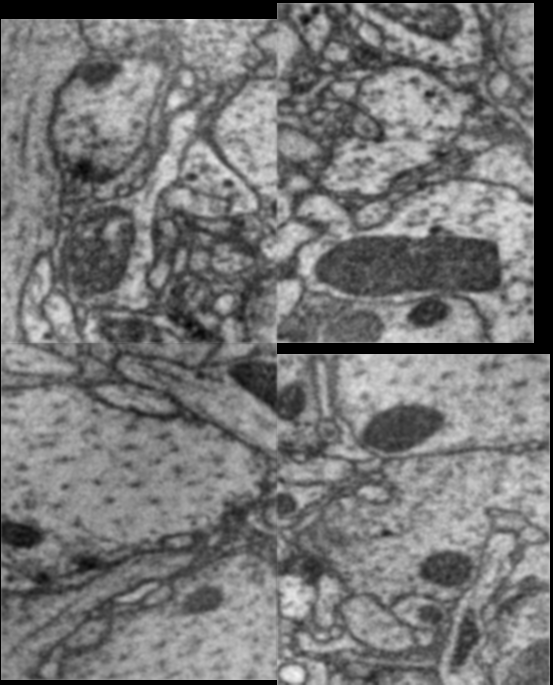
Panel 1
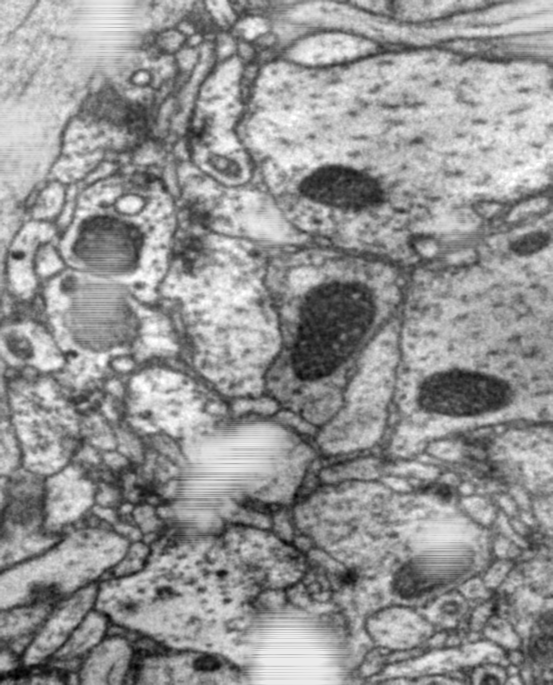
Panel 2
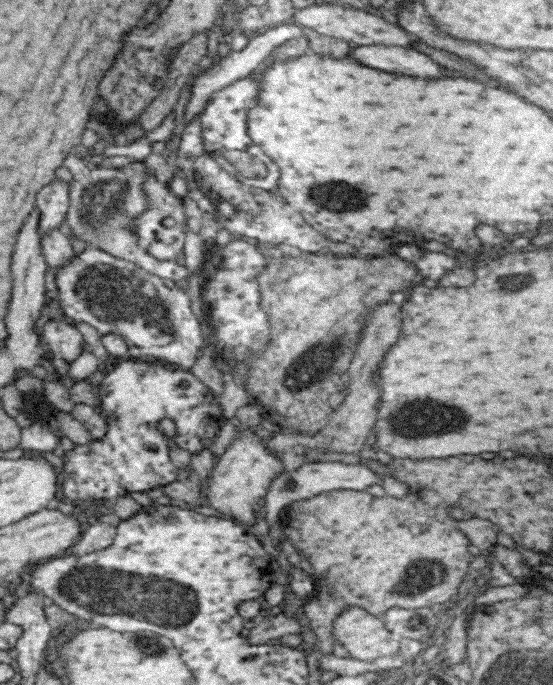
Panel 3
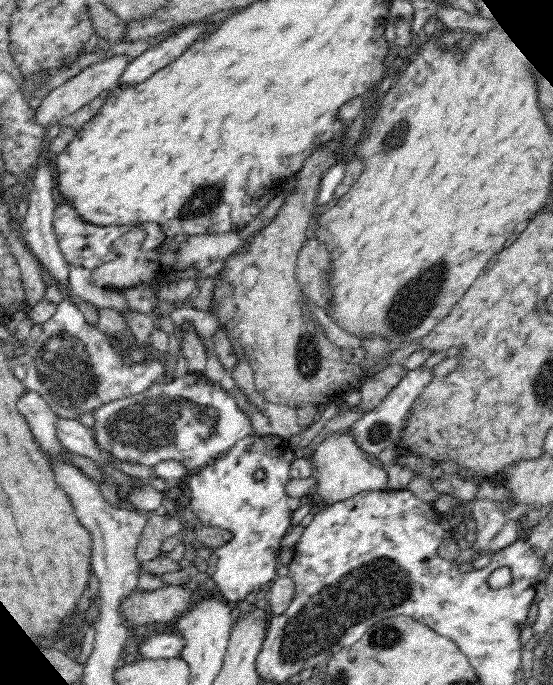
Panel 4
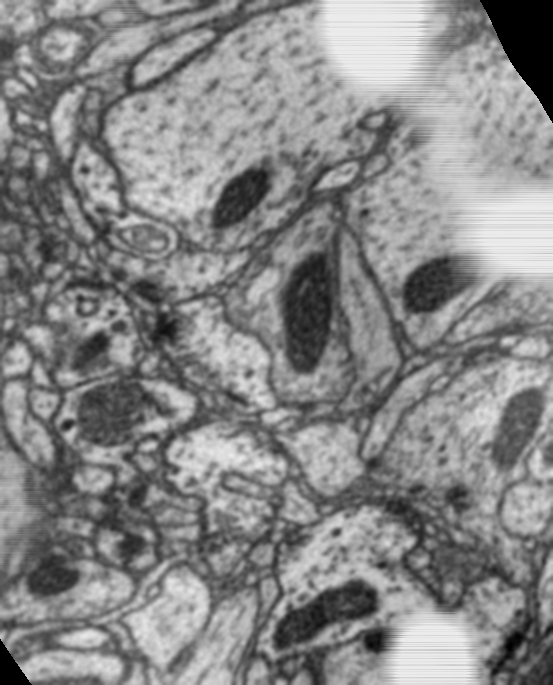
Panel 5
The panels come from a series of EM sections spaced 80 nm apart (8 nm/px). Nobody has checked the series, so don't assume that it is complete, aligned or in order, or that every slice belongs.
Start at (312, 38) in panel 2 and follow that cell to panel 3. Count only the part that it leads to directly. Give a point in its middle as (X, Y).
(409, 62)

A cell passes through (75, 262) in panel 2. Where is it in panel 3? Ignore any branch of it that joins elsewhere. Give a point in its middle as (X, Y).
(164, 243)

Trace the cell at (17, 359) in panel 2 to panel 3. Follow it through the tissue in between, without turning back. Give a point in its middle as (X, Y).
(64, 340)

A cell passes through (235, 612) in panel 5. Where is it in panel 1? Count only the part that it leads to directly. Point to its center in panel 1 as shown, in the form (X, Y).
(278, 247)

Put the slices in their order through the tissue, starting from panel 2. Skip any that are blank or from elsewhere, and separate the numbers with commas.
2, 5, 3, 4, 1

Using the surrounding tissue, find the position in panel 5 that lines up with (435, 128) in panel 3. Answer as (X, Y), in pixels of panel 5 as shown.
(264, 78)

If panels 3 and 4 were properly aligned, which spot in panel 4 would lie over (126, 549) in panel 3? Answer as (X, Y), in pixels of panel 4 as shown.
(309, 579)

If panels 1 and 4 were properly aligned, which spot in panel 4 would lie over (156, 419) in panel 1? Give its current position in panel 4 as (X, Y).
(217, 38)

